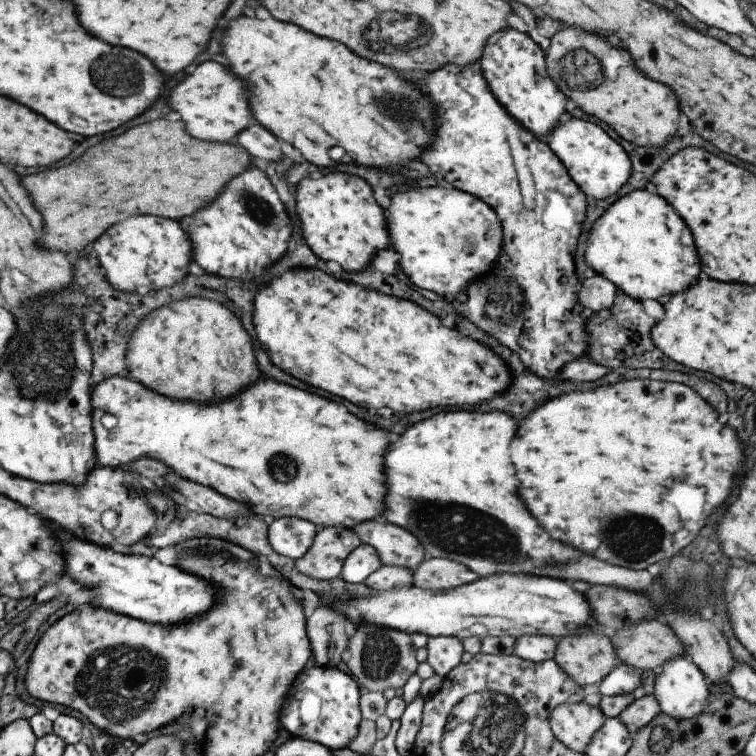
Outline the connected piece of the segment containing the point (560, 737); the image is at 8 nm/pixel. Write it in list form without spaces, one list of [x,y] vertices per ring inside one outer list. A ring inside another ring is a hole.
[[[581,701],[559,704],[549,712],[549,726],[553,736],[569,750],[583,754],[593,734],[603,726],[605,717],[597,707]]]

